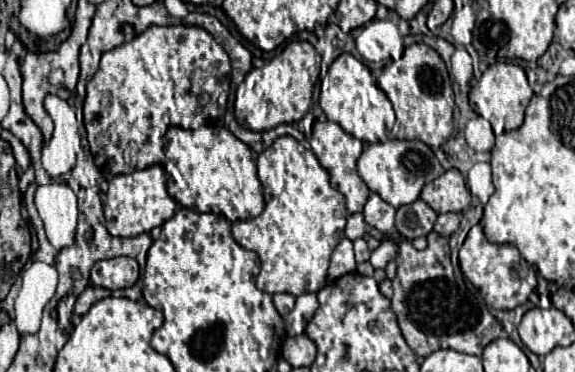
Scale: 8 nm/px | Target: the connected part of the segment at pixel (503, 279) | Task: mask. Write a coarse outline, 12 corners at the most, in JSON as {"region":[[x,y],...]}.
{"region":[[471,227],[463,275],[491,309],[515,309],[537,287],[515,245]]}

